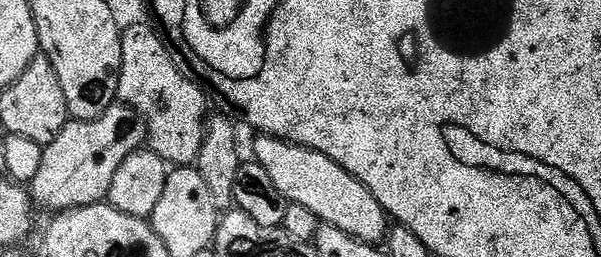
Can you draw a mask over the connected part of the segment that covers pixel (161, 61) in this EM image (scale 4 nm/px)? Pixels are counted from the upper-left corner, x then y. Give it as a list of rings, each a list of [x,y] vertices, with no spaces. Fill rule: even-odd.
[[[148,22],[133,25],[131,28],[122,30],[121,33],[121,76],[119,77],[119,85],[117,86],[117,99],[120,102],[125,103],[128,107],[133,108],[138,115],[141,116],[144,124],[145,130],[147,132],[147,147],[148,150],[154,151],[159,157],[163,157],[165,162],[170,165],[193,165],[197,162],[197,154],[199,149],[203,145],[205,140],[205,129],[207,126],[207,110],[205,111],[205,99],[207,100],[207,95],[204,90],[190,76],[184,75],[182,71],[173,64],[173,57],[169,54],[169,48],[167,46],[166,40],[162,38],[156,30],[152,31]]]

